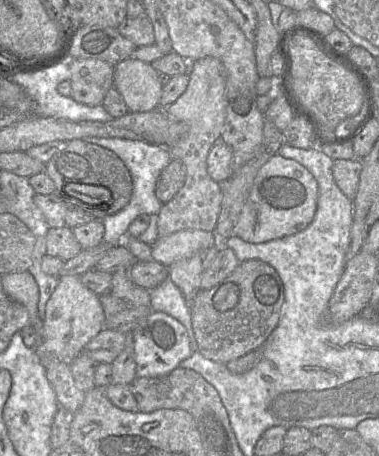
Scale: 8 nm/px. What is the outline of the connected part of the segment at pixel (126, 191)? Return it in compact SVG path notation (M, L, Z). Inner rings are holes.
M73 139L68 141L64 149L57 151L52 158L46 163L45 170L47 175L53 180L57 194L70 183L89 184L108 188L112 193L112 205L110 209L103 210L86 210L82 207L86 215L97 219L104 219L112 216L126 208L130 203L133 195L133 180L129 169L124 162L111 150L103 148L96 144L91 144L86 140Z

